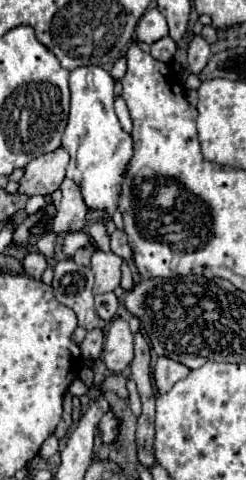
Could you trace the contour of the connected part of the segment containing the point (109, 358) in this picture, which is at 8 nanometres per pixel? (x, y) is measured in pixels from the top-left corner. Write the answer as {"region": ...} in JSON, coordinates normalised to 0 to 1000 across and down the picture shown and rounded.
{"region":[[[467,663],[443,675],[411,742],[419,742],[427,763],[459,779],[500,775],[533,758],[533,750],[541,750],[541,692],[524,688],[524,675],[500,663]]]}

